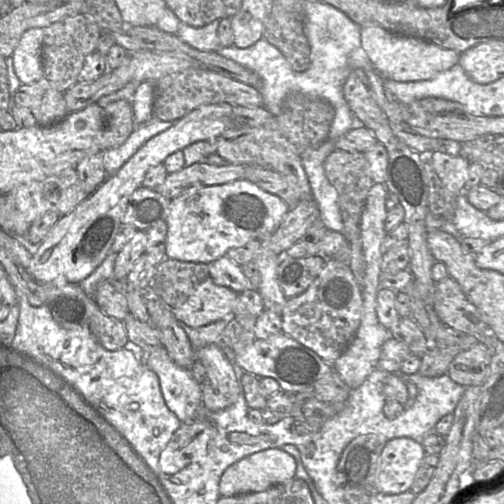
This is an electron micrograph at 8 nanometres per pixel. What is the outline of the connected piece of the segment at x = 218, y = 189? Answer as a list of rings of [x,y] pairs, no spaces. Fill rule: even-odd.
[[[244,178],[222,185],[189,189],[171,200],[166,258],[205,264],[214,262],[232,248],[271,235],[291,207]]]

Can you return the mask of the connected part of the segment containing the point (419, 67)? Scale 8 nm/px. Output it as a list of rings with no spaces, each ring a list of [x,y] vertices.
[[[376,23],[361,24],[360,38],[373,68],[387,80],[401,82],[427,80],[459,63],[460,53],[455,50],[442,48],[420,38],[392,32]]]

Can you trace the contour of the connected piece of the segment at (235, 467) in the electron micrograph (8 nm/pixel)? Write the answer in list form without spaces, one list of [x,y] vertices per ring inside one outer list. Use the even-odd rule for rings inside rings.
[[[280,449],[253,453],[229,466],[219,482],[221,496],[262,492],[295,477],[296,461]]]

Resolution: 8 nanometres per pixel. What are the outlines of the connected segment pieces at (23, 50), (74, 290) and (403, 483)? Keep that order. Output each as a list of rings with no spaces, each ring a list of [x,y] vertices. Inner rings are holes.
[[[31,28],[23,33],[12,58],[22,84],[33,84],[44,76],[42,64],[43,28]]]
[[[54,282],[45,284],[46,304],[50,305],[50,312],[55,322],[73,330],[89,332],[103,348],[115,351],[125,348],[129,344],[128,334],[122,320],[106,315],[97,305],[94,296],[87,295],[77,283]]]
[[[401,437],[387,440],[376,470],[376,488],[383,494],[411,489],[426,452],[419,441]]]

